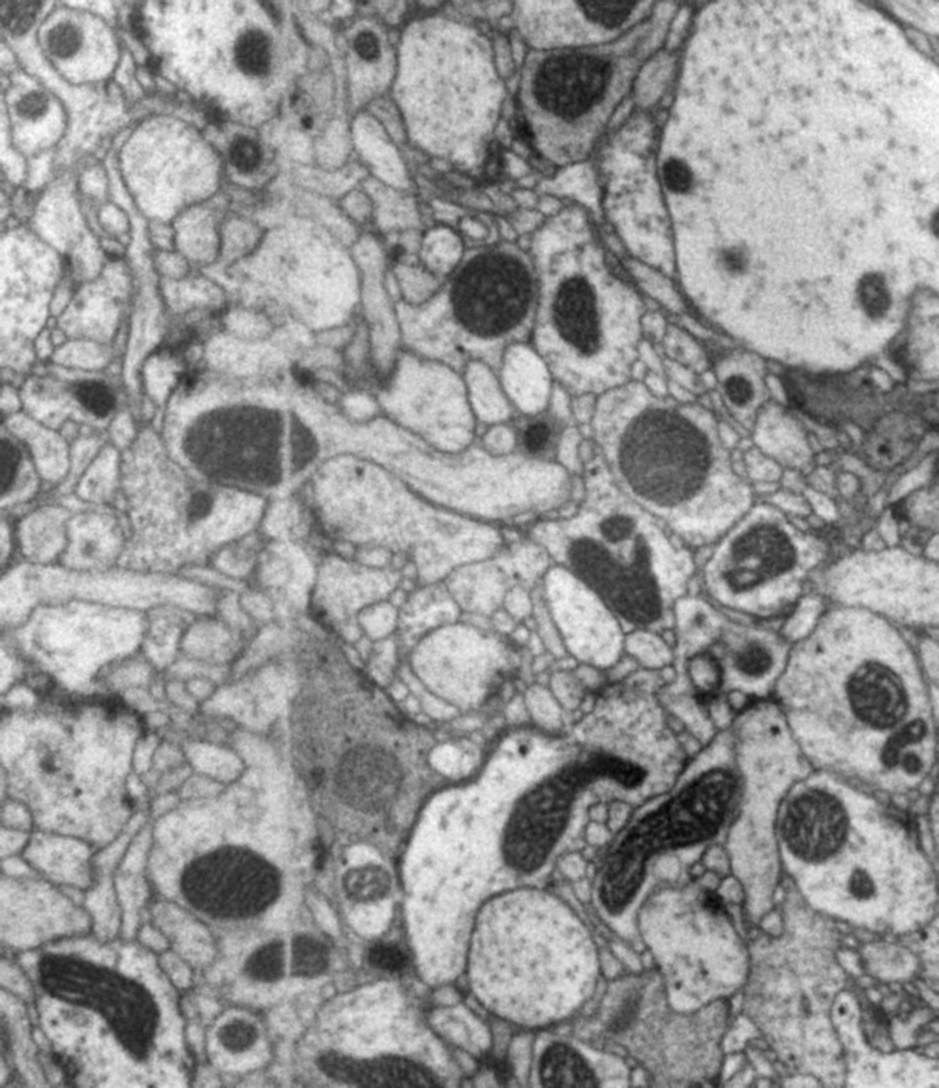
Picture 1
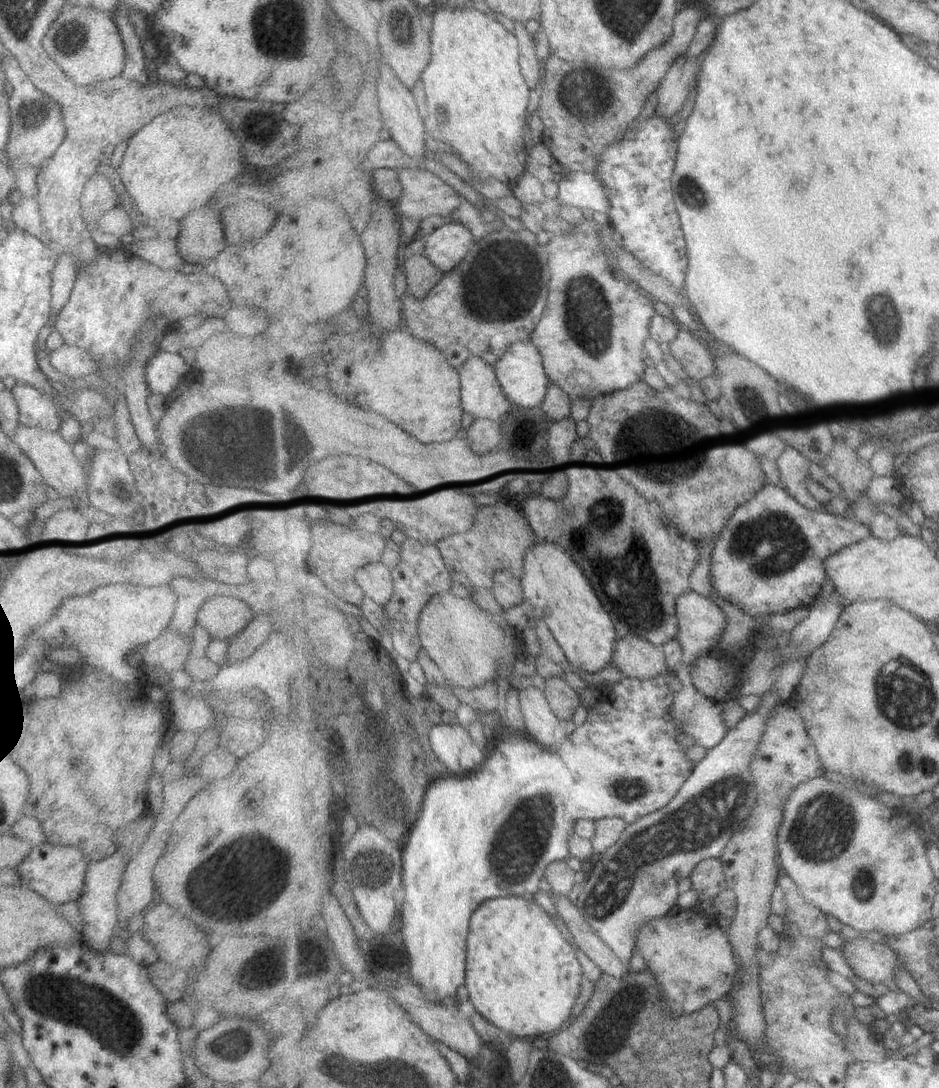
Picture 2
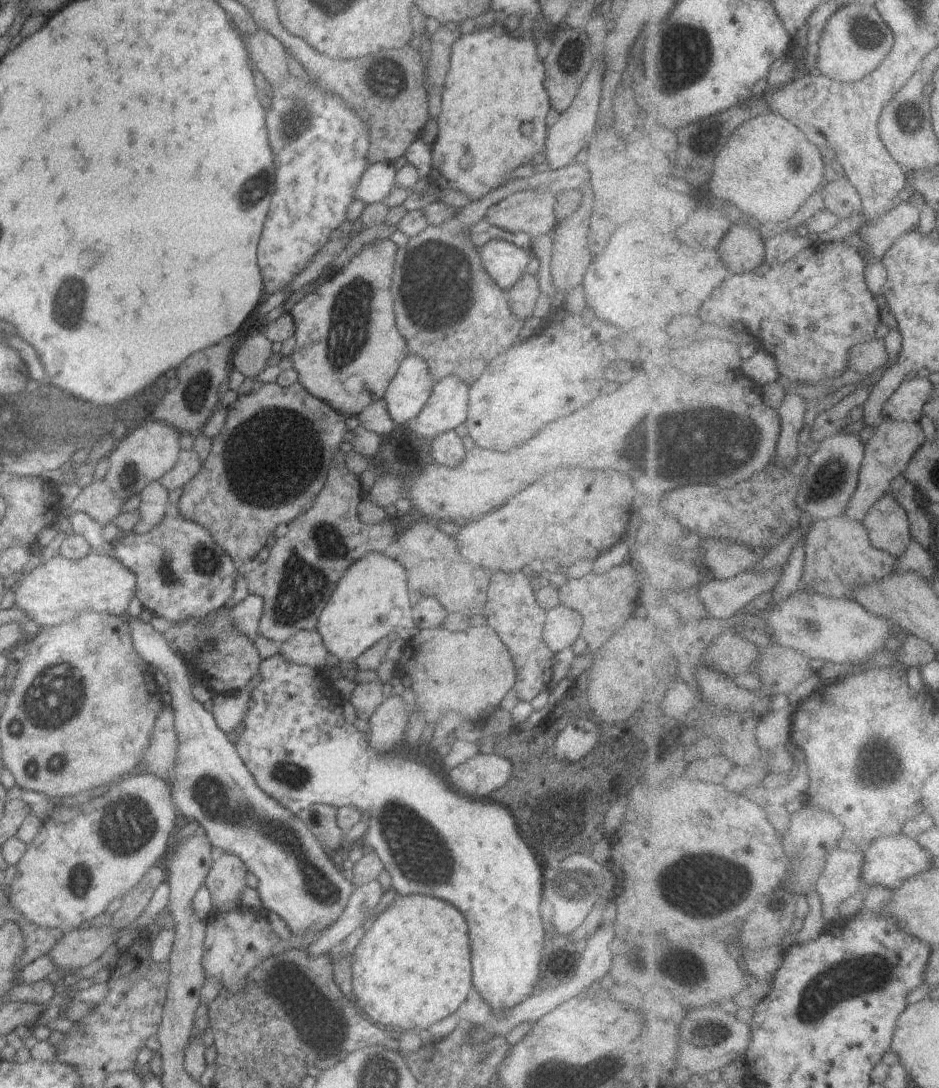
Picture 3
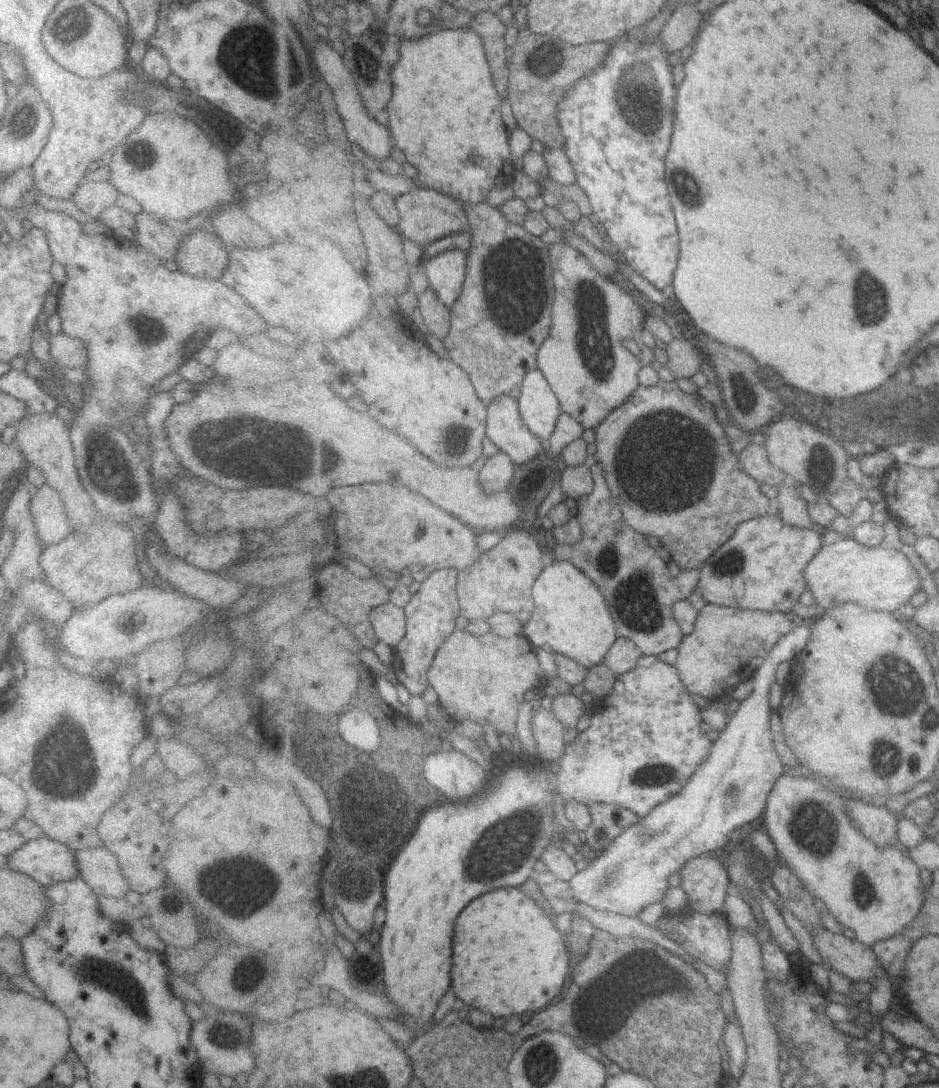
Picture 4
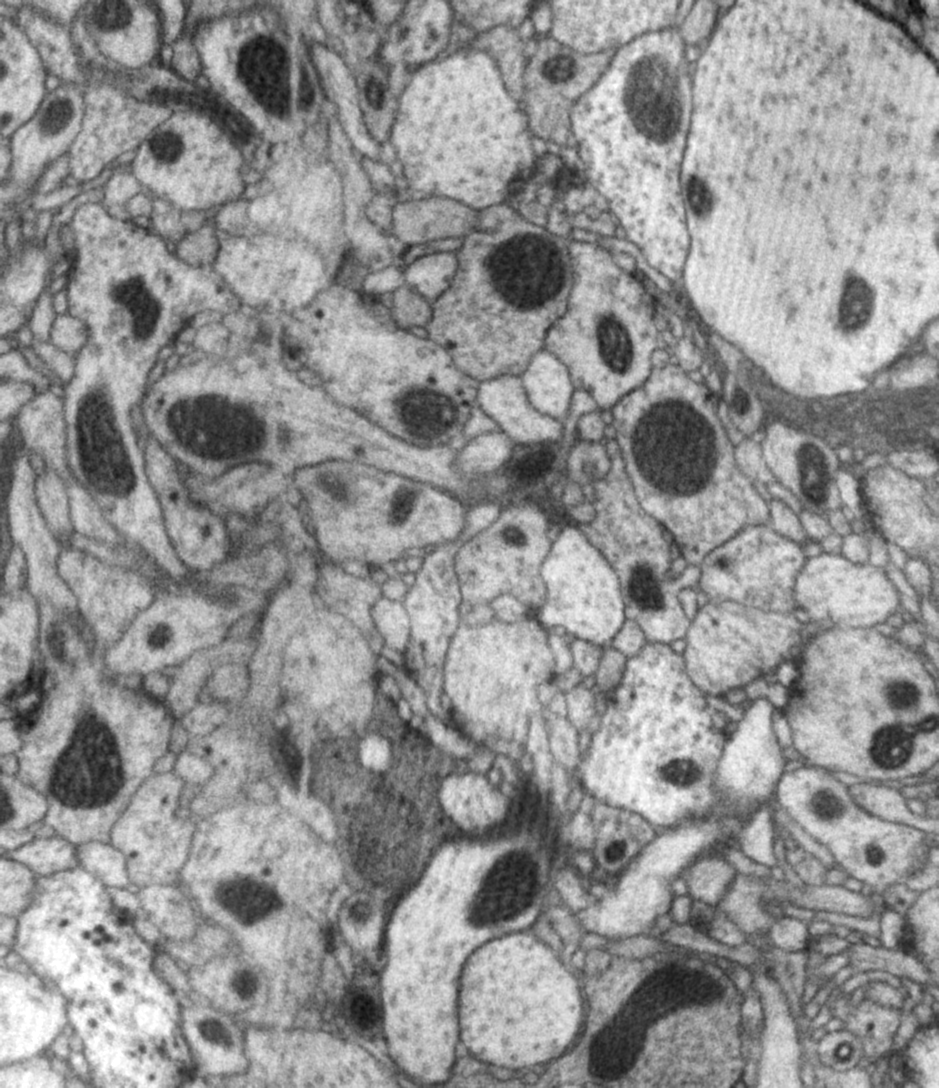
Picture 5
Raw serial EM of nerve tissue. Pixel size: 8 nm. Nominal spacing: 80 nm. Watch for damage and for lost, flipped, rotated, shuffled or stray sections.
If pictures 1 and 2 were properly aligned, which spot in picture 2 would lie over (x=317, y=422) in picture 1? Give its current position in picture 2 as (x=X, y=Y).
(x=307, y=420)

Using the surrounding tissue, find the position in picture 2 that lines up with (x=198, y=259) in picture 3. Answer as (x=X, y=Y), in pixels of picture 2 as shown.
(x=749, y=270)

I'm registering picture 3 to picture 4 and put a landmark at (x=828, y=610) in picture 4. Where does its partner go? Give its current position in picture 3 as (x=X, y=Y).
(x=117, y=624)

